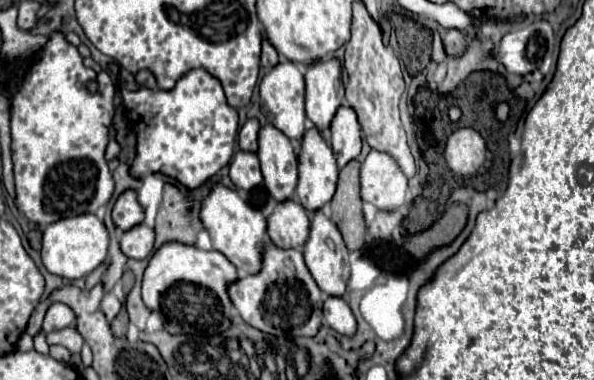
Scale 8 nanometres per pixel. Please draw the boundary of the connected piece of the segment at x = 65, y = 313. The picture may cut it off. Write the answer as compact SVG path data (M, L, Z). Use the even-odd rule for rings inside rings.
M52 304L44 316L44 324L42 324L42 330L48 334L52 330L60 330L64 326L70 326L74 322L74 312L66 306L66 304Z

